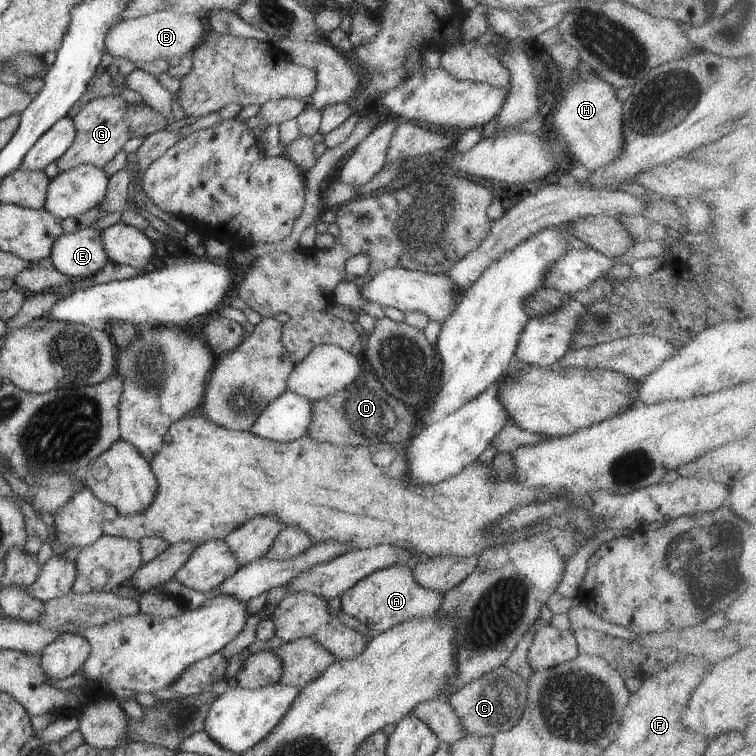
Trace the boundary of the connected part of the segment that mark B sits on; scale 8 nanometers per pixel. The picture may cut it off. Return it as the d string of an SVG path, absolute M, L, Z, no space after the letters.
M169 10L156 11L152 14L135 19L122 19L116 23L105 36L105 50L113 57L126 58L130 62L150 62L156 59L179 61L189 56L201 42L206 21L197 15L172 12Z

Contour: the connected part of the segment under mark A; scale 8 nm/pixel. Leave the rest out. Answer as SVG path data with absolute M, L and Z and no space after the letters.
M392 564L372 572L346 590L340 597L341 611L381 633L412 618L424 620L424 618L437 616L443 596L436 590L419 586L413 578L412 568L404 564Z

